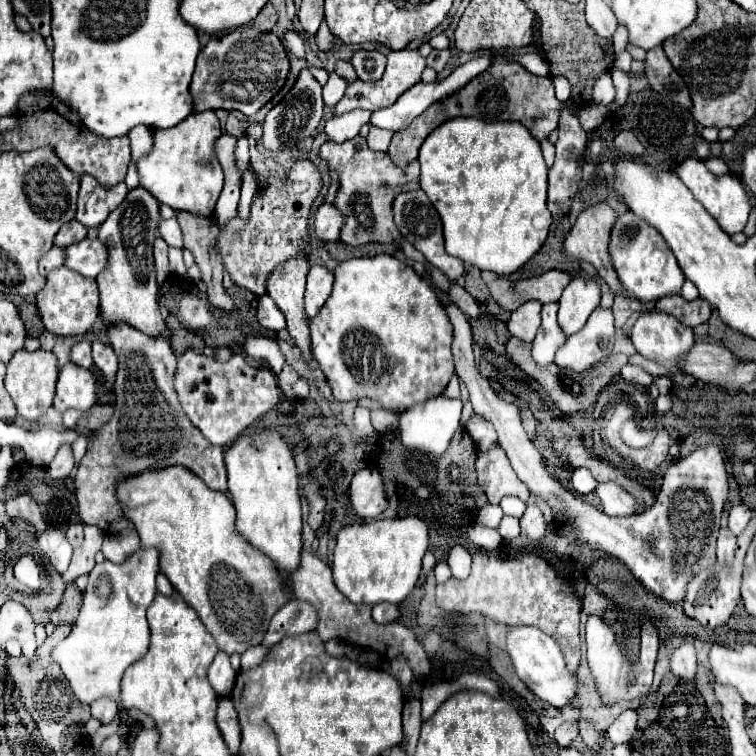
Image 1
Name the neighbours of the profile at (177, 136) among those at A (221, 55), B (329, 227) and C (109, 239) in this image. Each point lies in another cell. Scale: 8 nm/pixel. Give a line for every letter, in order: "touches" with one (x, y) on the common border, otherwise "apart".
A: touches (205, 110)
B: apart
C: touches (150, 193)

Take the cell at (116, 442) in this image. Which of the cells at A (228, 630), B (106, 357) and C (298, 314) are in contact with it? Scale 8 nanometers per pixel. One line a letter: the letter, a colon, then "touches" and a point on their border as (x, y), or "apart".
A: touches (156, 469)
B: touches (117, 365)
C: apart

